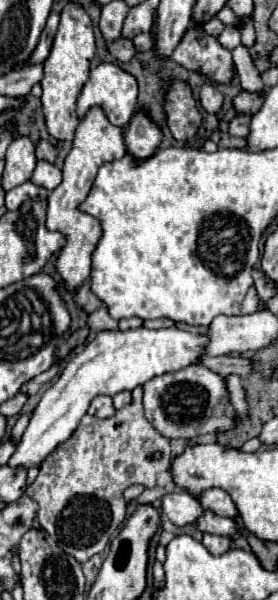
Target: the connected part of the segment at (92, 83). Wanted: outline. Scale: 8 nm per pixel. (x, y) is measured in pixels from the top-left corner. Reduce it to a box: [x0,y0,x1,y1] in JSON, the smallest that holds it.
[77,63,137,127]

